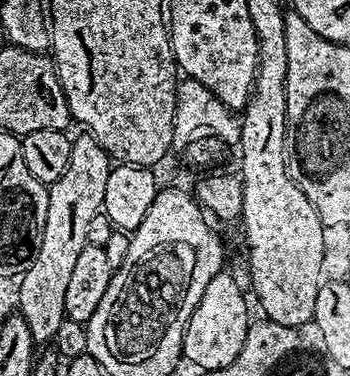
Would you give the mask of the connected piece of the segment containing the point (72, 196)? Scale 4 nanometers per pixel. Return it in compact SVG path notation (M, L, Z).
M89 135L82 136L78 138L75 136L70 142L68 171L64 171L64 175L60 175L60 179L56 179L56 183L49 186L48 219L44 223L44 240L40 242L40 255L36 255L36 263L32 263L32 267L28 267L28 271L23 274L17 312L24 319L24 323L28 323L30 334L36 343L53 342L62 321L67 318L64 295L68 291L68 279L72 276L76 258L86 246L88 226L95 215L103 212L104 193L107 190L112 162L97 139Z

